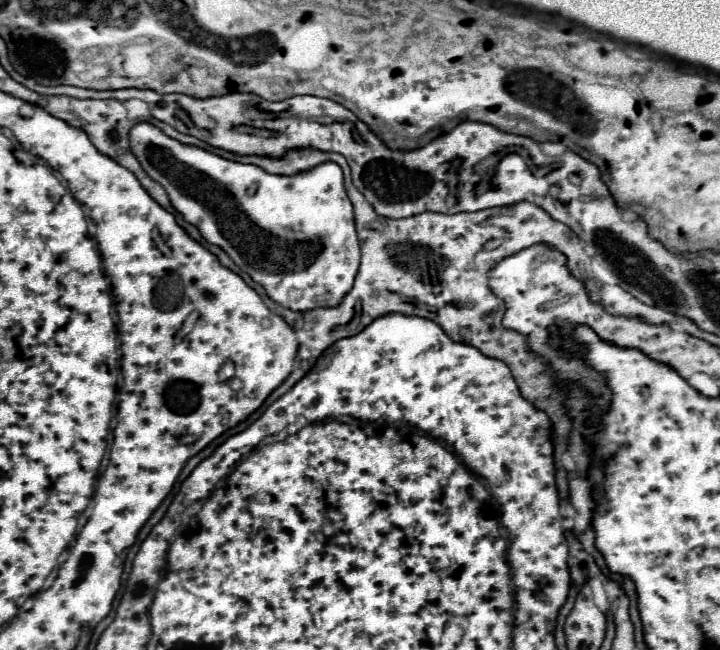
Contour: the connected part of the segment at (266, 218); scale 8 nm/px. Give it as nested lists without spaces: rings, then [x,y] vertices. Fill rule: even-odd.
[[[142,122],[130,131],[130,148],[136,158],[142,160],[148,176],[166,188],[172,206],[182,218],[194,224],[206,242],[220,246],[234,264],[250,274],[280,306],[300,312],[320,306],[336,306],[352,288],[360,264],[360,246],[354,230],[352,204],[346,196],[338,164],[324,162],[304,174],[274,176],[258,166],[230,162],[208,150],[184,146],[164,136],[158,128]],[[142,144],[145,148],[148,146],[148,152],[140,156]]]

